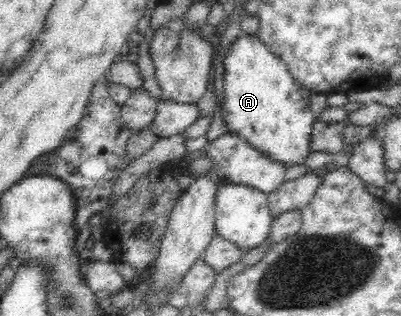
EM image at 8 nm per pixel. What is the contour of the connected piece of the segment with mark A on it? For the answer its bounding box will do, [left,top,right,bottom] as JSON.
[221,32,316,165]

